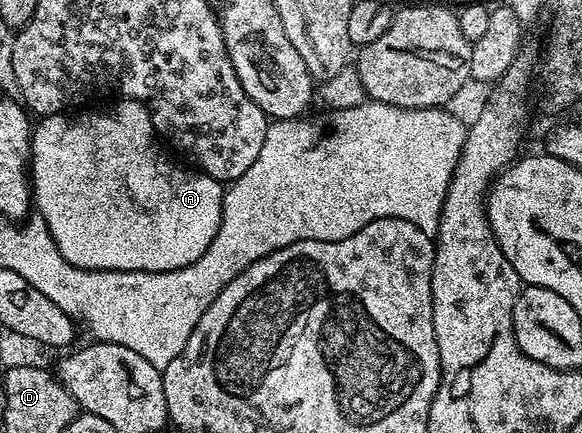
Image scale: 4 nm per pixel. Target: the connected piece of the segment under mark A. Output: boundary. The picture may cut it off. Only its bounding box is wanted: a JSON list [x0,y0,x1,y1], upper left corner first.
[30,100,225,272]

